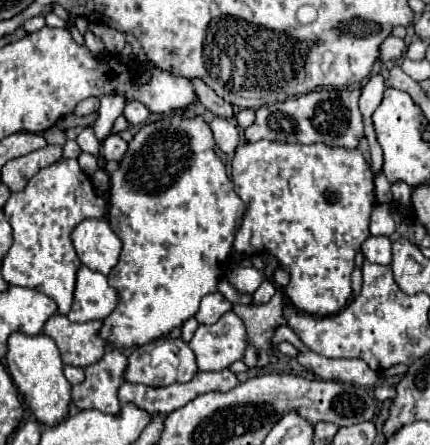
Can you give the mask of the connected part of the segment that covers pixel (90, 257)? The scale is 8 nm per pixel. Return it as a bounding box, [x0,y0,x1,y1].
[71,220,121,274]

